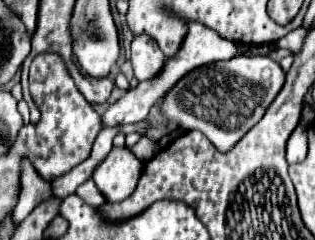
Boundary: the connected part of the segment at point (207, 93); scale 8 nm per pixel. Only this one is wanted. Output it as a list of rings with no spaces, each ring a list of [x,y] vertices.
[[[269,56],[235,58],[213,68],[213,82],[201,86],[199,92],[169,92],[163,102],[163,112],[181,128],[201,130],[221,152],[231,150],[265,114],[285,82],[285,72]]]

